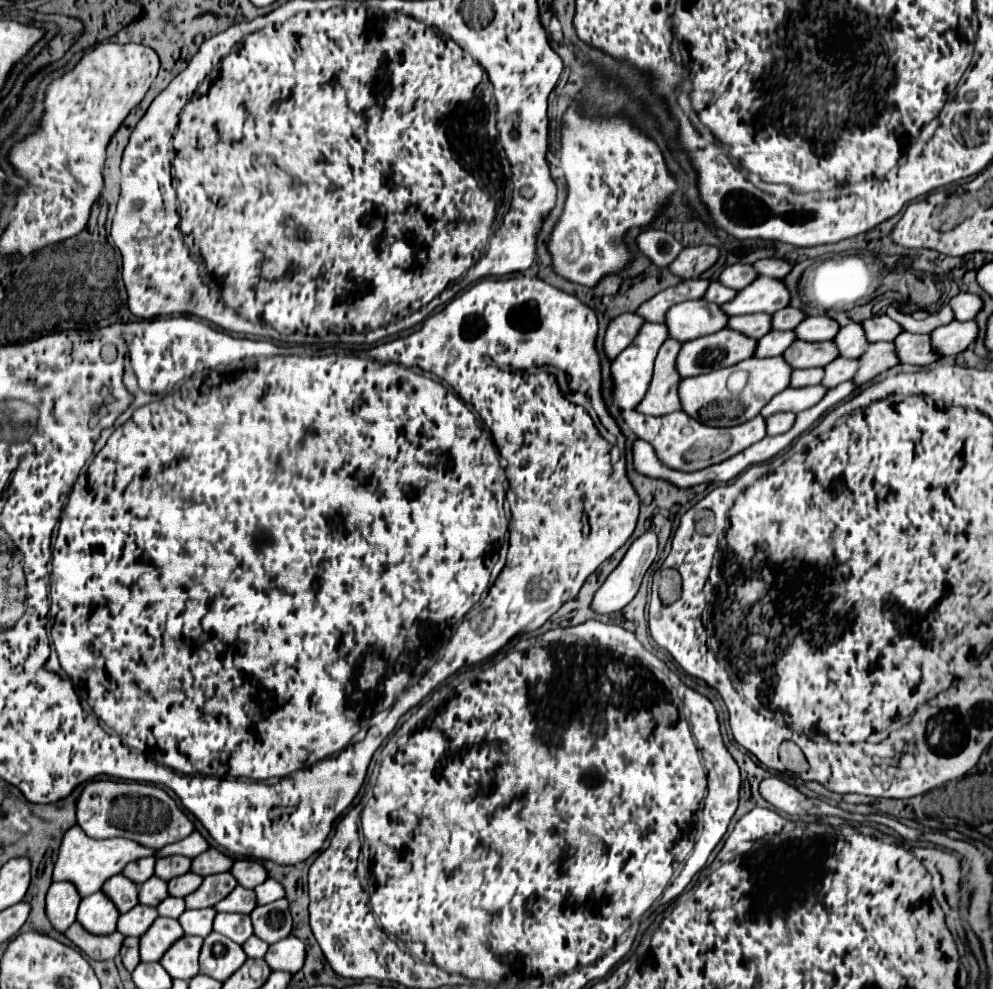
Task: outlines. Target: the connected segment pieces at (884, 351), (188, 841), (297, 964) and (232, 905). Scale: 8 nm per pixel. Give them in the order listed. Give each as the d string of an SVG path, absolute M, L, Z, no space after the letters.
M869 342L865 354L859 358L859 368L853 376L853 384L861 386L895 364L899 364L899 360L891 342Z
M193 832L193 834L189 834L187 838L183 838L183 840L175 842L175 844L169 844L169 846L161 848L155 858L169 856L169 854L183 854L183 856L187 856L187 858L195 858L195 856L199 856L199 854L201 854L203 850L207 850L207 848L209 848L209 846L207 846L205 838L203 838L199 832Z
M287 936L279 940L277 944L271 944L265 956L271 970L283 970L283 972L295 972L303 966L305 960L305 948L303 942L295 936Z
M235 888L233 892L229 892L223 900L219 900L213 908L217 912L241 912L241 914L251 914L255 908L255 896L253 890L247 888Z

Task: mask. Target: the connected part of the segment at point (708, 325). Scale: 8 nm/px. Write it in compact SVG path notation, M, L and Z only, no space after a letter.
M703 300L675 304L665 314L665 326L669 338L679 342L713 334L725 328L725 324L727 324L727 314L719 312L719 306L707 304Z

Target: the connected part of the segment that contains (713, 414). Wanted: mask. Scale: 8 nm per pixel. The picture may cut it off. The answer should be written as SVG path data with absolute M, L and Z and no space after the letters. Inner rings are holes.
M775 356L775 358L749 358L731 368L721 368L721 370L713 370L709 374L683 378L677 386L681 410L687 412L697 422L707 424L707 426L717 426L717 428L737 426L737 424L743 424L743 422L755 418L759 414L759 410L763 408L763 404L767 404L767 400L771 400L771 396L785 390L789 386L789 374L791 374L791 366L787 366L787 362L781 356ZM735 370L749 372L749 382L747 382L745 390L737 396L729 394L725 388L727 376Z

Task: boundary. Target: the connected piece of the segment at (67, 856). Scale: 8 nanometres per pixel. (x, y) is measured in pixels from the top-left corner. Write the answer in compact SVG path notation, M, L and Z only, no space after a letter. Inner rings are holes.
M73 826L63 836L59 856L57 856L57 862L55 862L55 870L53 870L53 882L67 880L67 882L75 884L79 896L85 898L85 896L97 892L107 878L111 878L115 874L121 874L125 864L129 864L131 860L139 860L139 858L153 856L153 854L155 854L155 850L143 848L143 846L135 844L133 840L127 840L127 838L93 840L79 826Z

